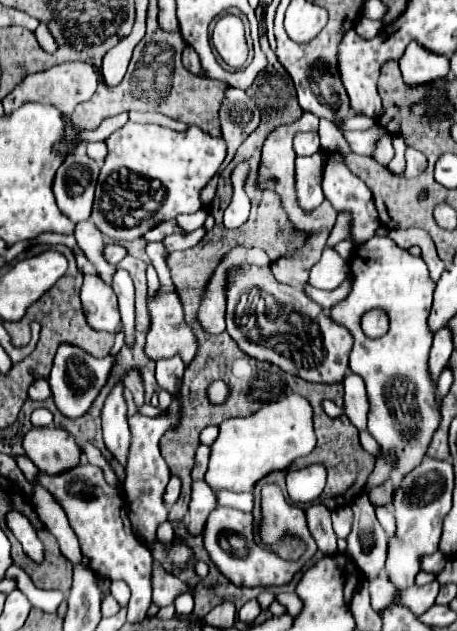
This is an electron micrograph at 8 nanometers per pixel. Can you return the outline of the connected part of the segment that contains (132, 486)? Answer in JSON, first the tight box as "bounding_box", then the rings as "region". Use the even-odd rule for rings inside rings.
{"bounding_box":[124,394,180,546],"region":[[[174,394],[174,404],[168,408],[166,416],[151,418],[137,413],[128,418],[132,442],[129,450],[124,485],[127,502],[126,508],[128,508],[128,518],[132,522],[134,534],[146,546],[156,538],[158,526],[168,520],[168,508],[162,502],[162,492],[164,492],[164,488],[166,488],[166,484],[170,480],[170,474],[168,474],[166,462],[160,458],[158,440],[160,440],[160,436],[166,430],[170,430],[170,428],[174,428],[178,424],[178,418],[180,418],[180,406],[178,406],[178,396],[176,394]]]}

